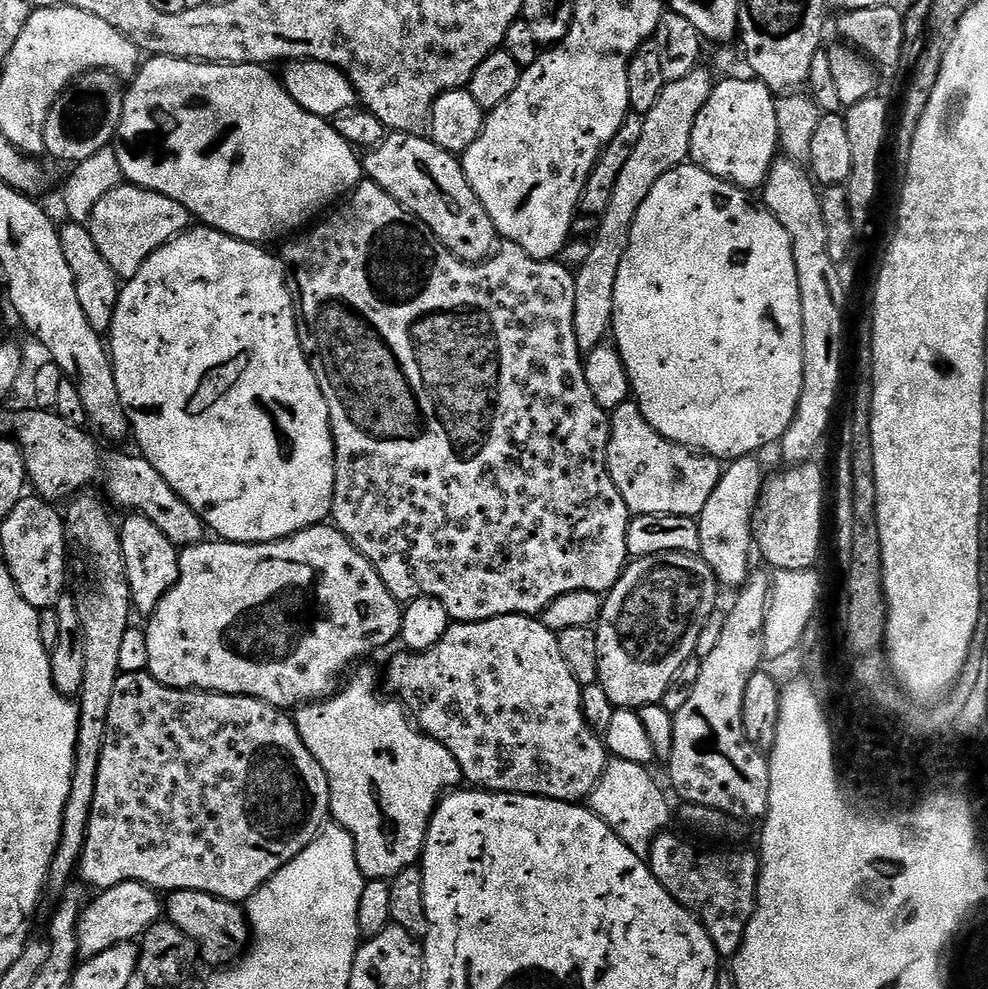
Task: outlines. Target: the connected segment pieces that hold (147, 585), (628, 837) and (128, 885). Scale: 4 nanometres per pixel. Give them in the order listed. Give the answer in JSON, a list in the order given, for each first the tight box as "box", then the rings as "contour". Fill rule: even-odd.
[{"box":[120,514,180,618],"contour":[[[128,514],[125,517],[120,524],[120,541],[122,554],[126,558],[126,578],[130,582],[132,607],[139,615],[141,612],[141,617],[147,618],[178,582],[180,552],[170,542],[170,538],[166,538],[166,534],[162,534],[162,530],[150,522],[150,518],[139,514]]]},{"box":[590,759,674,857],"contour":[[[609,759],[602,778],[590,797],[590,807],[634,854],[647,857],[652,850],[652,844],[669,827],[674,820],[674,808],[668,805],[660,784],[648,773],[649,769],[638,762]]]},{"box":[78,882,162,958],"contour":[[[122,882],[113,888],[105,888],[92,901],[83,905],[78,922],[78,946],[81,957],[87,958],[102,954],[102,950],[110,950],[110,946],[131,944],[139,941],[151,924],[157,924],[162,918],[162,900],[156,889],[138,882]]]}]

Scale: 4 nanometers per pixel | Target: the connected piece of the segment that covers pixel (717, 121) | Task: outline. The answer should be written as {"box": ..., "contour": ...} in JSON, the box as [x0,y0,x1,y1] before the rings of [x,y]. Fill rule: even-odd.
{"box":[690,78,778,190],"contour":[[[755,78],[748,80],[724,80],[715,85],[698,118],[694,122],[694,134],[690,134],[690,160],[696,167],[710,175],[745,190],[763,189],[764,181],[778,156],[778,118],[774,118],[776,100],[764,83]]]}

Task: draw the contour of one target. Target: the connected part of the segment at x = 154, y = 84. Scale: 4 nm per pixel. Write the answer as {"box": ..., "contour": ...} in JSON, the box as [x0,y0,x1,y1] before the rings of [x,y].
{"box":[115,56,362,246],"contour":[[[169,56],[145,59],[136,75],[131,77],[124,93],[122,122],[118,143],[115,145],[121,177],[139,188],[154,190],[158,194],[166,194],[166,198],[174,198],[174,202],[182,202],[189,217],[196,219],[197,216],[201,225],[216,228],[227,236],[245,240],[248,244],[268,246],[271,245],[271,240],[276,240],[279,236],[291,237],[305,226],[311,225],[321,213],[331,209],[337,201],[347,197],[353,188],[359,186],[362,179],[362,160],[357,149],[346,143],[325,117],[302,110],[302,106],[298,106],[298,102],[290,98],[283,83],[277,77],[275,80],[268,72],[271,71],[263,64],[206,64],[198,60],[175,60]]]}

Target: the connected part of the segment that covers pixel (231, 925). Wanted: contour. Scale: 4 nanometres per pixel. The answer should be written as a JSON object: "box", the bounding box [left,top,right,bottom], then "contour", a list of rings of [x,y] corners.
{"box":[166,890,250,970],"contour":[[[198,890],[170,892],[166,896],[166,918],[178,926],[186,938],[194,940],[200,951],[200,960],[208,963],[212,970],[237,963],[250,944],[248,917],[245,909],[235,900],[223,900]]]}

